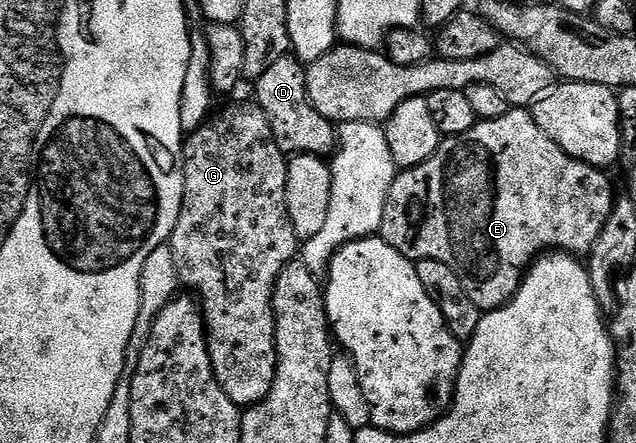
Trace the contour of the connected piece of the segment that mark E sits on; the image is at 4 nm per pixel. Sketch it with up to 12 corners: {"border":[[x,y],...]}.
{"border":[[510,107],[394,180],[380,239],[508,304],[615,201]]}

